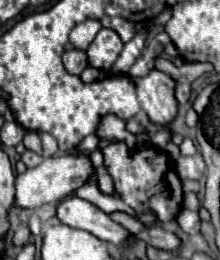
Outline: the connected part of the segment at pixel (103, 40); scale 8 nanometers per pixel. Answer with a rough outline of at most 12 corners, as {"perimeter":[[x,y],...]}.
{"perimeter":[[102,28],[86,50],[88,66],[110,70],[124,44]]}

